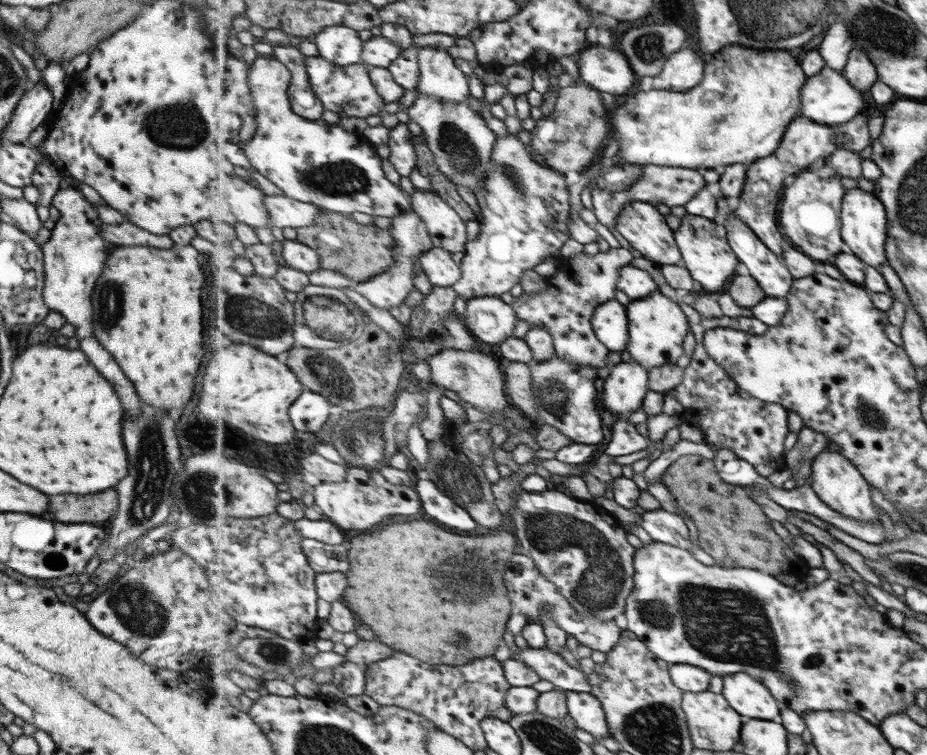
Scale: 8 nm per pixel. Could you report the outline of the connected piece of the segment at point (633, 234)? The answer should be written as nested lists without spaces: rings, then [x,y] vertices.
[[[631,201],[620,212],[615,230],[628,242],[631,248],[658,266],[677,265],[685,267],[682,252],[676,241],[675,231],[669,226],[666,217],[657,210],[656,205],[641,201]]]

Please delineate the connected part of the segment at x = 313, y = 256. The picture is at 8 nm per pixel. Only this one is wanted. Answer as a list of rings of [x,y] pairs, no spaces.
[[[300,238],[295,240],[284,240],[282,256],[286,264],[291,268],[308,274],[317,272],[323,268],[322,257],[318,249],[303,243]]]

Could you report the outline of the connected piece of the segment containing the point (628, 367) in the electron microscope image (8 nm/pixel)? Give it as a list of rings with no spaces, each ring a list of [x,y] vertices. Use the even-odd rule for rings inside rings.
[[[619,362],[611,367],[604,383],[602,400],[612,413],[623,414],[643,408],[650,391],[650,370],[635,362]]]

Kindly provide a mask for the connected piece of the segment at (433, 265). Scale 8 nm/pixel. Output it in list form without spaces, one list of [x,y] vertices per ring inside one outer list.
[[[434,246],[420,256],[419,262],[433,286],[453,287],[462,278],[461,265],[444,248]]]

